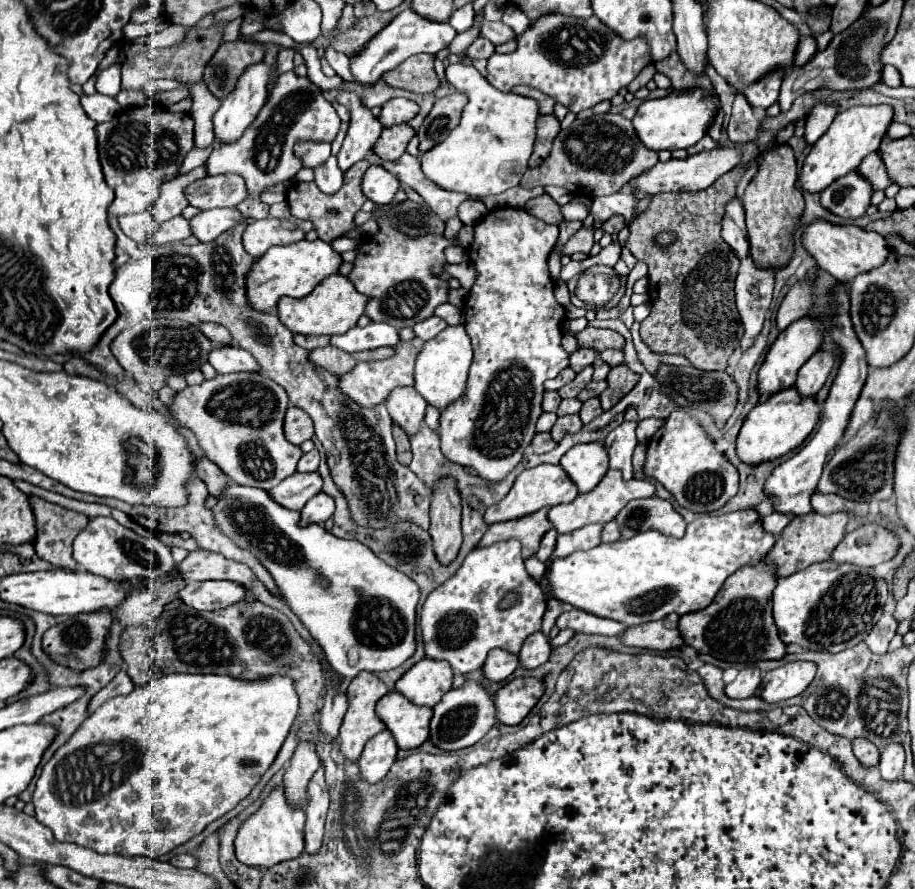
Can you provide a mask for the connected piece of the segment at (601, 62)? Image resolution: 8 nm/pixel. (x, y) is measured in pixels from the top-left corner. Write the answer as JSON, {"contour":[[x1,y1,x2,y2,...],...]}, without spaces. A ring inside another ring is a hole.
{"contour":[[545,14,531,22,531,26,519,36,519,48,511,54,493,54,487,60,487,82,495,86,501,92,511,92,513,86,527,84,531,88,537,88,551,98,555,98,559,104,567,106,573,114,579,114,581,110,593,108,595,104,603,100,611,100,621,88,625,88,647,64,651,64,649,56,649,44,645,36,623,40,621,36,615,36,613,30,609,30,597,16,591,16,587,20,577,20,571,16,561,14]]}

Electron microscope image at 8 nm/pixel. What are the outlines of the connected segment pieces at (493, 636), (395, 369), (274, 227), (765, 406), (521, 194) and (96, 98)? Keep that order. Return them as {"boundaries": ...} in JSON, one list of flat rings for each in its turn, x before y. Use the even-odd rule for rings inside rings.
{"boundaries":[[[517,540,475,548,463,560,457,574,433,590,423,604,421,634,425,654,433,660,447,660,459,674,479,670,493,648,519,654,525,638,541,630,543,612,545,596,523,566,521,544],[507,592,517,592,519,602,513,608,499,610,501,596]],[[409,340,409,342,399,342,395,346,395,354,387,360,377,360,377,362,361,362,353,368,353,372,347,372,339,376,339,388,345,396,349,396,355,404,361,404,363,408,375,408,377,404,383,404,387,396,393,392,393,388,399,386,413,386,413,366,417,360,417,354,421,352,423,342,421,340]],[[265,218,265,220,255,220,255,222,251,220,247,224,243,232,243,246,253,258,259,258,271,246,293,244,303,238,305,238,305,232,295,222]],[[795,386,785,388,783,392,769,396,765,402,757,404,749,412,737,438,737,456,747,464,761,464,775,460,801,446,803,440,815,428,817,420,819,420,819,404,815,402,815,396,811,398,801,396]],[[515,186,515,188,507,190,507,192,499,194,499,196,489,196,489,198,485,196,485,198,481,198,481,202,487,206,487,210,489,210,489,212,491,212,493,208,499,208,499,206,509,206,509,208,523,208,527,200,531,200,531,198,539,196,541,192,545,192,545,190,543,190,543,188,525,190,525,188,521,188,521,186]],[[93,94,93,96,81,96,81,106,85,110,85,114,101,124,101,122,109,122,119,114,119,104,111,98,111,96,103,96,103,94]]]}

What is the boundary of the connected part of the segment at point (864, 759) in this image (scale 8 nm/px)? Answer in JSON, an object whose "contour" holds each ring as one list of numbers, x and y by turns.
{"contour":[[863,738,853,740,853,754,865,768,873,768,879,764,879,750,869,740]]}

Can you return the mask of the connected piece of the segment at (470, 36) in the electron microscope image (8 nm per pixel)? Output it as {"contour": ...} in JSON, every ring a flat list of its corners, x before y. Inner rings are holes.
{"contour":[[480,11,479,14,476,14,474,17,473,26,465,32,458,33,448,47,450,53,457,54,462,57,461,63,463,64,472,64,472,60,465,57,465,51,472,42,479,37,482,18,483,12]]}

